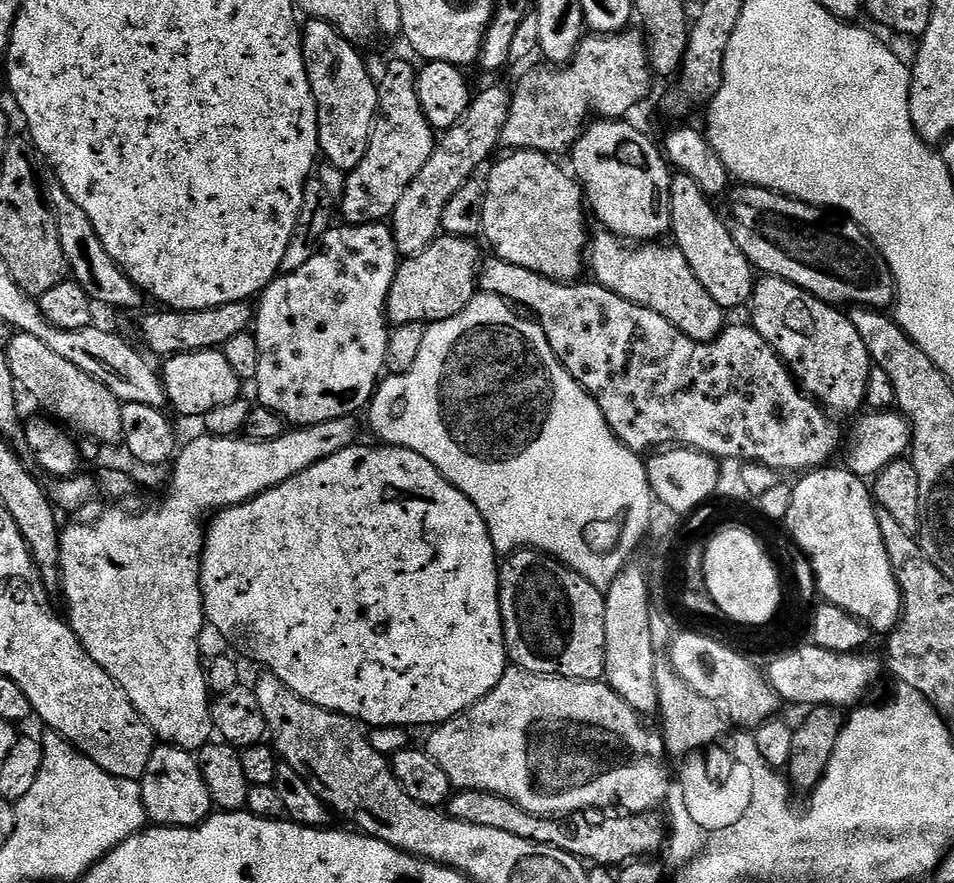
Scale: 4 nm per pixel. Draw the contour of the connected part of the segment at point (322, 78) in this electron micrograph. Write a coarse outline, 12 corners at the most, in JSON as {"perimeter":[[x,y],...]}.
{"perimeter":[[324,20],[300,33],[320,156],[366,158],[378,80]]}

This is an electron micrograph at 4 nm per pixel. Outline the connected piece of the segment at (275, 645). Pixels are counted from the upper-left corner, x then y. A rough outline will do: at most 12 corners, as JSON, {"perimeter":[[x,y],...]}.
{"perimeter":[[353,446],[211,517],[204,619],[314,706],[510,667],[478,506]]}

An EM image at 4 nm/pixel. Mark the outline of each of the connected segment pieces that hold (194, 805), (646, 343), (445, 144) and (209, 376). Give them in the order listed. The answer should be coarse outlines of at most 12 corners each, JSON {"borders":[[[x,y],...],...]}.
{"borders":[[[157,743],[140,780],[153,825],[196,828],[213,815],[200,761]],[[494,254],[632,452],[803,474],[842,436],[751,323],[698,342]],[[508,88],[479,89],[390,217],[401,257],[442,234],[457,190],[493,159]],[[223,351],[163,361],[169,405],[203,418],[241,399]]]}

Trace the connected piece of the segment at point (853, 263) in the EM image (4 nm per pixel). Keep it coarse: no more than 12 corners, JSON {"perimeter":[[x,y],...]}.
{"perimeter":[[736,186],[726,216],[757,273],[833,306],[893,307],[852,220]]}

